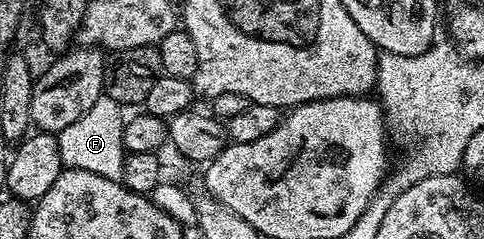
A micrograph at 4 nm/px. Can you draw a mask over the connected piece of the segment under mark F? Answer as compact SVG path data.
M102 93L99 101L95 101L95 105L79 117L79 121L71 121L71 125L62 127L57 139L64 166L87 169L87 173L99 173L99 177L120 180L127 154L123 145L123 129L127 119L124 114L121 116L121 111L122 104Z

